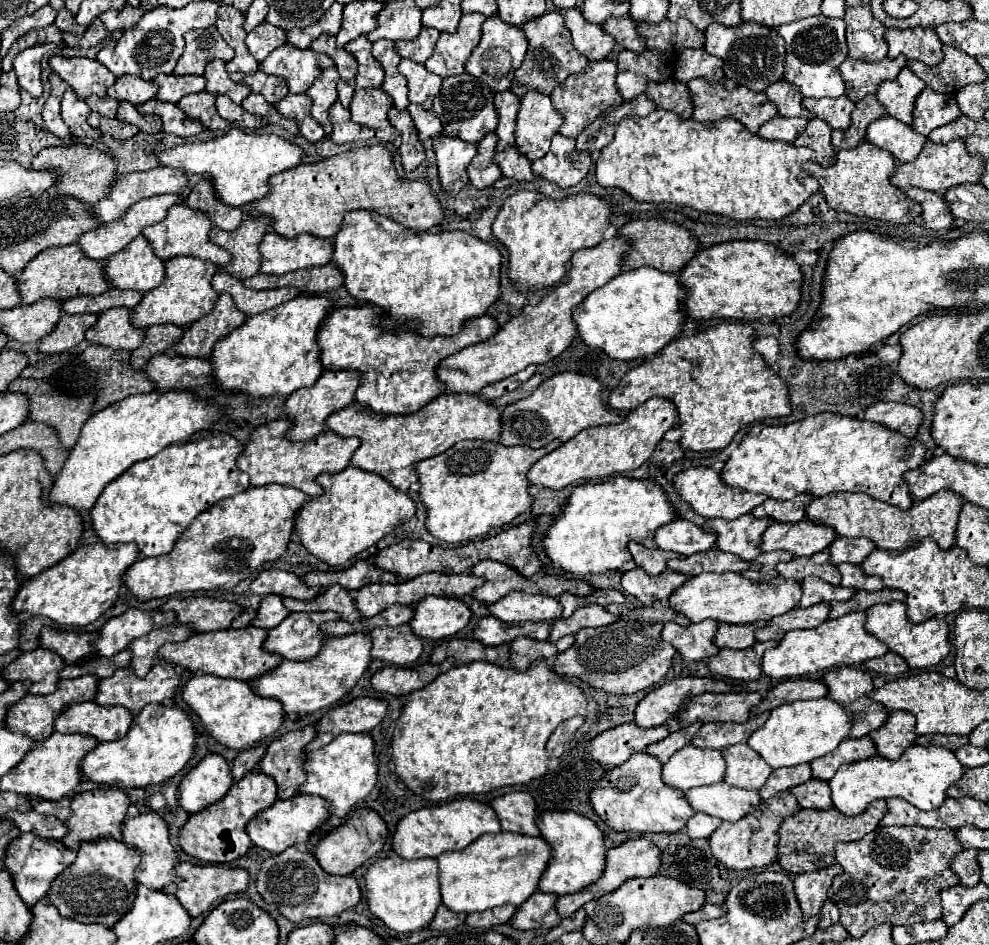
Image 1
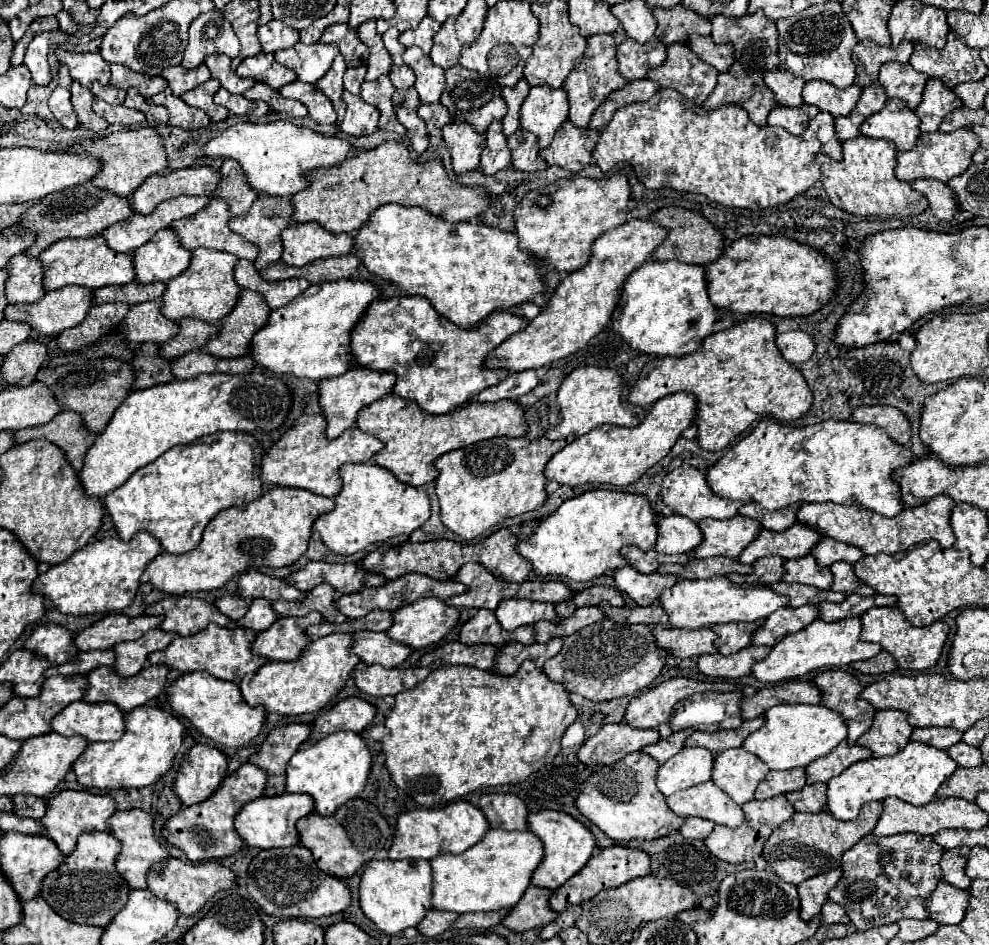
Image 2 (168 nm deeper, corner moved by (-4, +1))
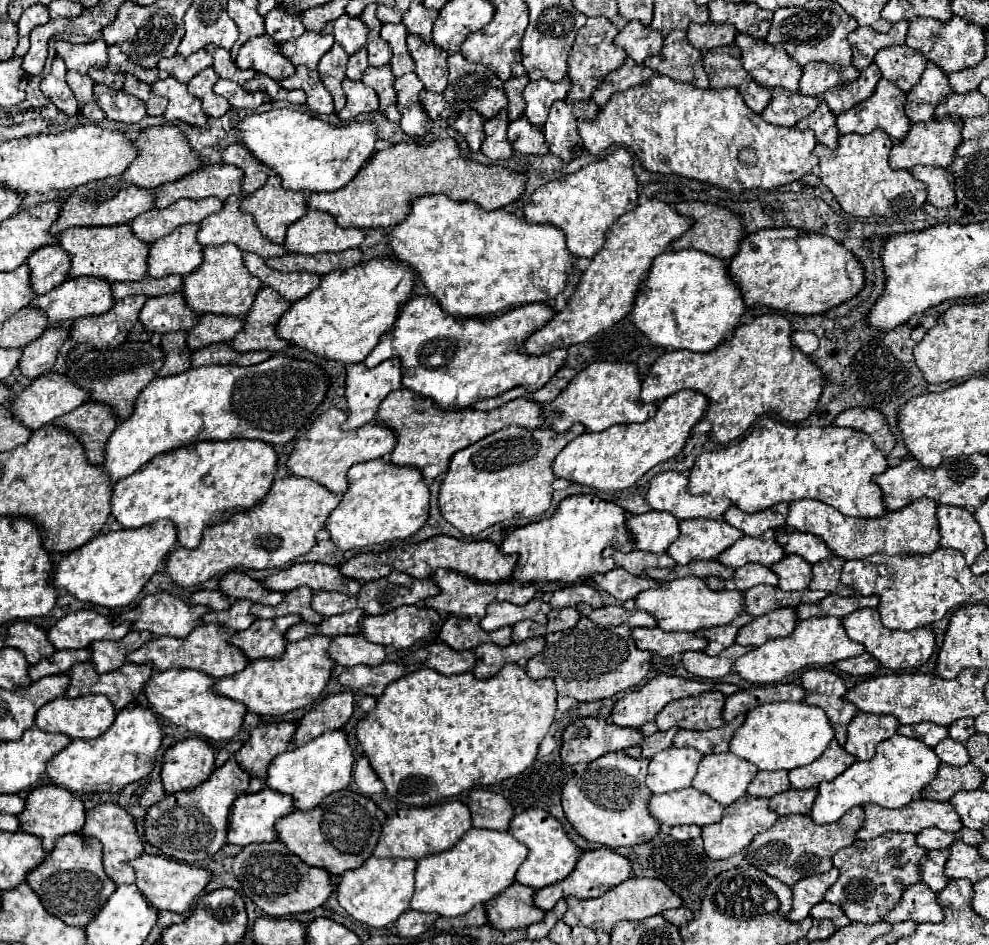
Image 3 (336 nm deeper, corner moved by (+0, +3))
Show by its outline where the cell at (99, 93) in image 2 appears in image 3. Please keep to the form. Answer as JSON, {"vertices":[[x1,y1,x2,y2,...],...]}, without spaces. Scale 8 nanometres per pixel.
{"vertices":[[92,68,92,70,88,72,88,76,94,80,94,84,104,84,104,86,108,86,108,88,112,88,112,90,122,90,124,76,122,76,122,74,114,74,114,72,110,72,108,68,104,68,104,70]]}

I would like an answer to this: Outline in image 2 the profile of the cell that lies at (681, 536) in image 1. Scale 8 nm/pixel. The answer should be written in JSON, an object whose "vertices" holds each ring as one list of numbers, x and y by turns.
{"vertices":[[658,516,658,540,656,550,662,554,680,554,690,552,702,542,702,532,696,522,686,516]]}

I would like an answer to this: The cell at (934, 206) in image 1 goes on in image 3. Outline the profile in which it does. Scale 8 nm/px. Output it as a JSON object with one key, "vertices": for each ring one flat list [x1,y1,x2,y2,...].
{"vertices":[[918,166,912,168,912,176,926,184,928,202,936,208,950,208,954,206,954,178,946,168,926,168]]}

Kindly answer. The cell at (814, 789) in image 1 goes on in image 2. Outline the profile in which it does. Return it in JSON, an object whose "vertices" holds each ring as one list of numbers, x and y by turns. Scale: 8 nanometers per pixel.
{"vertices":[[806,784,802,790,786,794,796,812,822,812,826,810,826,784]]}

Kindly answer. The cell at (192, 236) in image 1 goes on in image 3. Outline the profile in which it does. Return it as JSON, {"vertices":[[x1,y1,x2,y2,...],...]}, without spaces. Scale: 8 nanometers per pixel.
{"vertices":[[230,196,228,200,224,200,224,206,220,212,200,222,196,240,202,246,208,246,208,244,218,246,218,244,230,242,230,244,236,244,240,250,254,252,262,258,284,254,286,248,266,240,258,232,258,228,254,228,254,222,250,220,250,216,238,210,238,204,240,204,238,196]]}

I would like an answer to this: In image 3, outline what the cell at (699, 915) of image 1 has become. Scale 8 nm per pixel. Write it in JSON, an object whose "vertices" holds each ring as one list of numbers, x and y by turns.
{"vertices":[[682,906,678,910,666,910,666,912,662,912,662,916,666,920,672,920,672,924,676,924,676,926,684,926,684,924,688,924,694,918,692,910,686,908,686,906]]}

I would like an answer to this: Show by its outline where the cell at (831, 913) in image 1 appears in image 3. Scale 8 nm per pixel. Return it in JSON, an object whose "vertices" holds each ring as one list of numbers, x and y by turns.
{"vertices":[[820,902,820,904,816,904,816,906,810,910,810,916,812,916,814,920,828,918,828,920,832,920,832,922,836,924,836,928,842,928,842,926,850,924,850,920,848,920,846,914,842,912,842,908,836,906,836,904,830,904,830,902]]}

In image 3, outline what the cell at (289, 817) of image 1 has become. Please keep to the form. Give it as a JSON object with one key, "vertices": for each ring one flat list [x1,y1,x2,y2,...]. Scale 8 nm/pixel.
{"vertices":[[264,788,258,794,242,794,234,800,230,808,230,822,228,822,228,842,238,846,260,844,260,842,274,842,278,840,278,832,274,830,276,820,284,818,294,810,294,800,288,794,282,794,272,788]]}

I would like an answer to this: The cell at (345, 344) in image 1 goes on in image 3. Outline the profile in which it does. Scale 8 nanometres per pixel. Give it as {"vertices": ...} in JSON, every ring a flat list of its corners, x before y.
{"vertices":[[414,296,400,306,394,326,380,338,364,364,378,366,392,356,400,358,402,388,432,398,442,410,470,408,474,402,500,396,514,386,536,392,564,364,566,350,528,356,524,352,524,340,552,316,554,310,548,304,536,302,492,318,454,318,442,312,432,296]]}

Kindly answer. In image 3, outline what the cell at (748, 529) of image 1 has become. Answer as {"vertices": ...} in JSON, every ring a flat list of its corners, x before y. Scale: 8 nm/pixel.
{"vertices":[[682,520,680,536,674,544,670,544,668,554,680,564,688,564,692,560,710,560,718,558,726,548,730,548,744,534,730,526,726,520]]}

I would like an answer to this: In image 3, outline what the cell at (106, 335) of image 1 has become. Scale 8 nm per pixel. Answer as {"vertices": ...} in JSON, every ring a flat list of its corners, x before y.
{"vertices":[[180,292,148,298,140,310,140,322,148,332,178,332,190,330,198,320,198,314,184,304]]}

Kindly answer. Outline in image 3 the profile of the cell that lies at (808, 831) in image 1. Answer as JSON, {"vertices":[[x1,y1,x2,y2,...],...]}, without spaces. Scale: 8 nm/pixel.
{"vertices":[[854,806,848,810,838,822,818,826,810,816,804,814,788,814,776,820,772,828,760,832,748,848,748,862,766,874,782,880,788,886,794,886,798,880,810,874,822,874,832,868,832,856,840,850,850,846,856,840,856,832,864,824,864,808]]}

